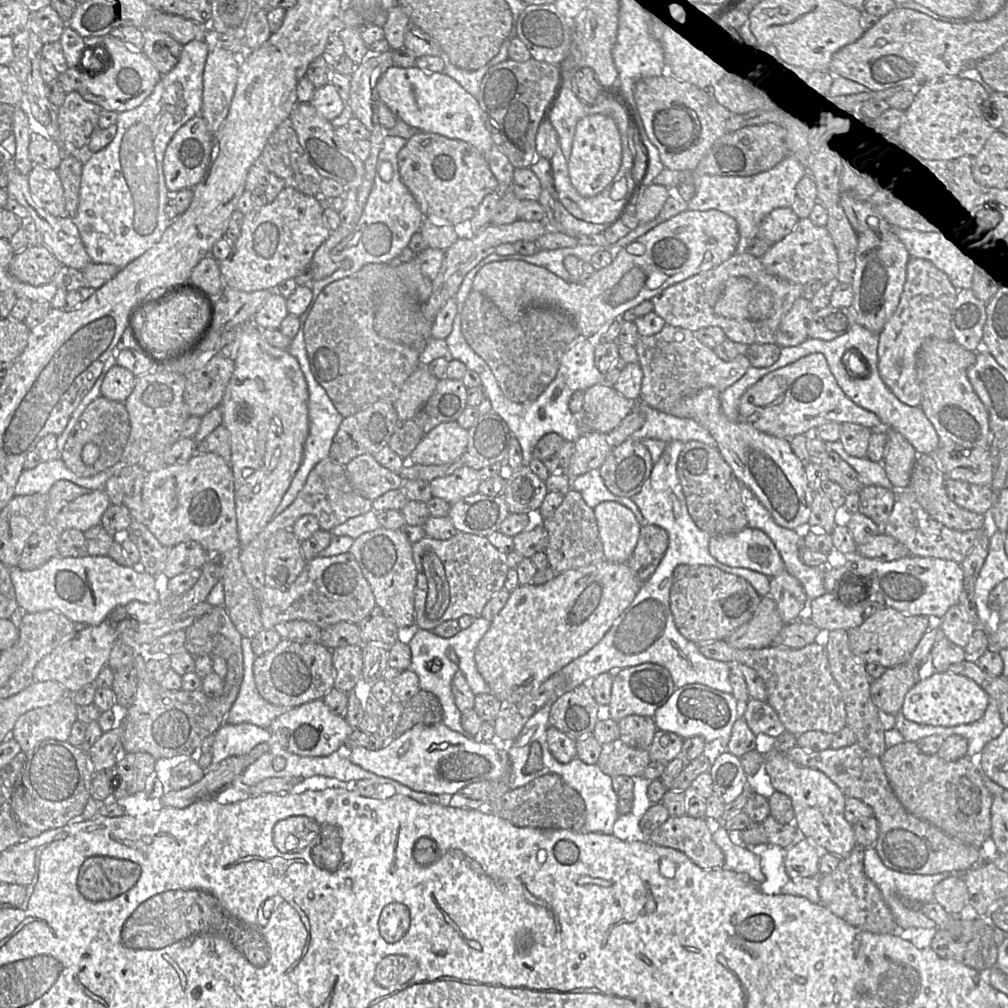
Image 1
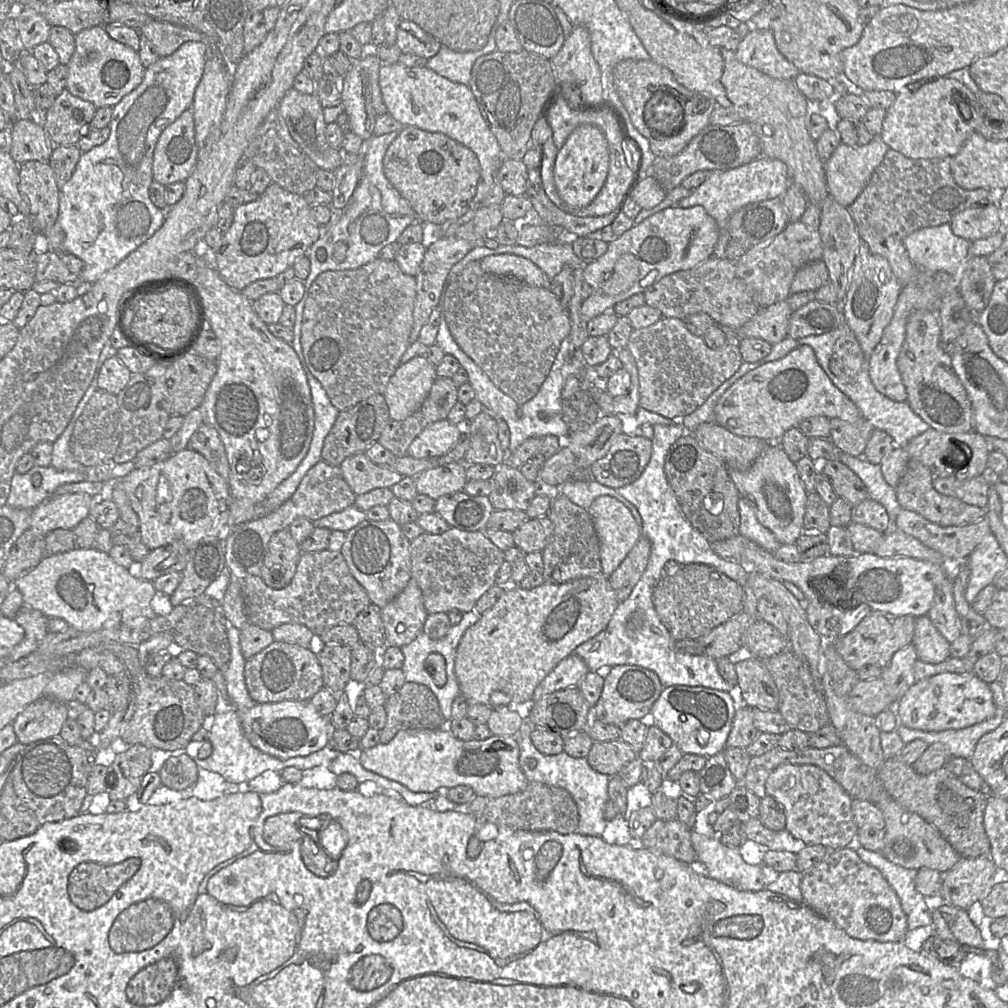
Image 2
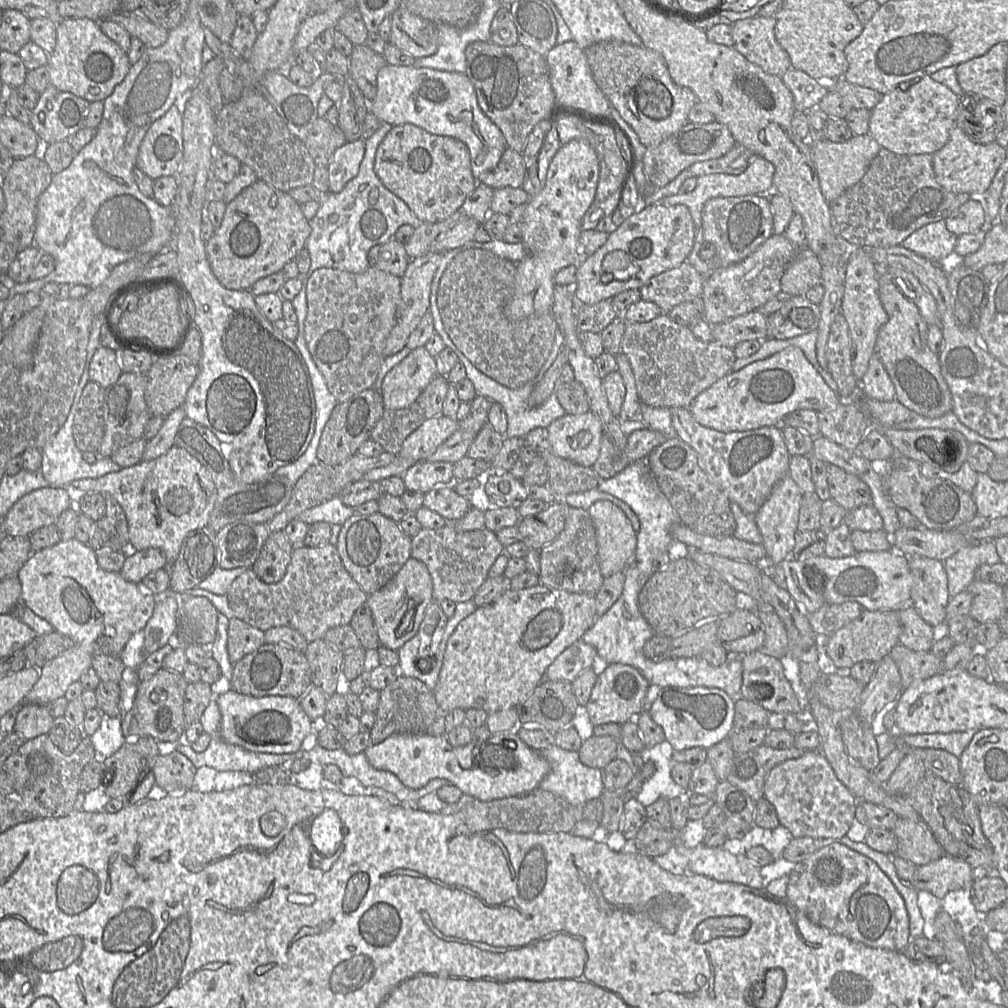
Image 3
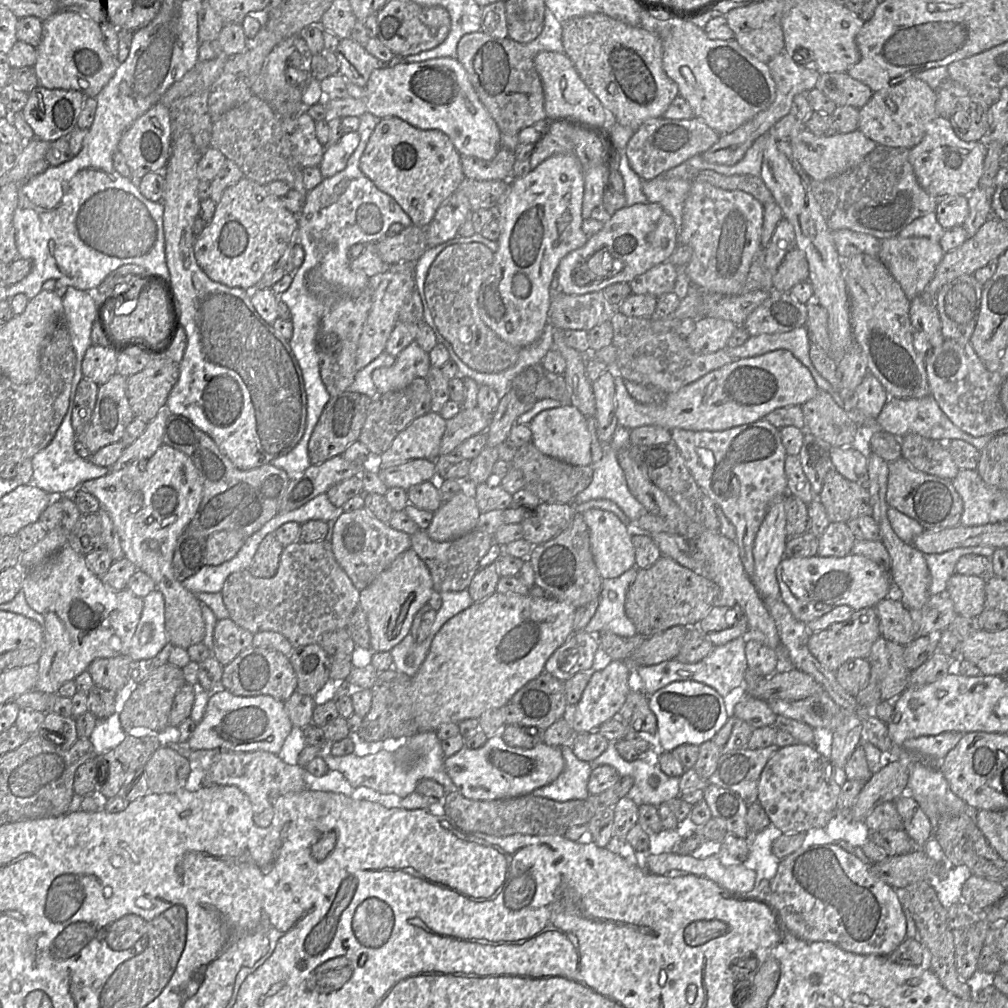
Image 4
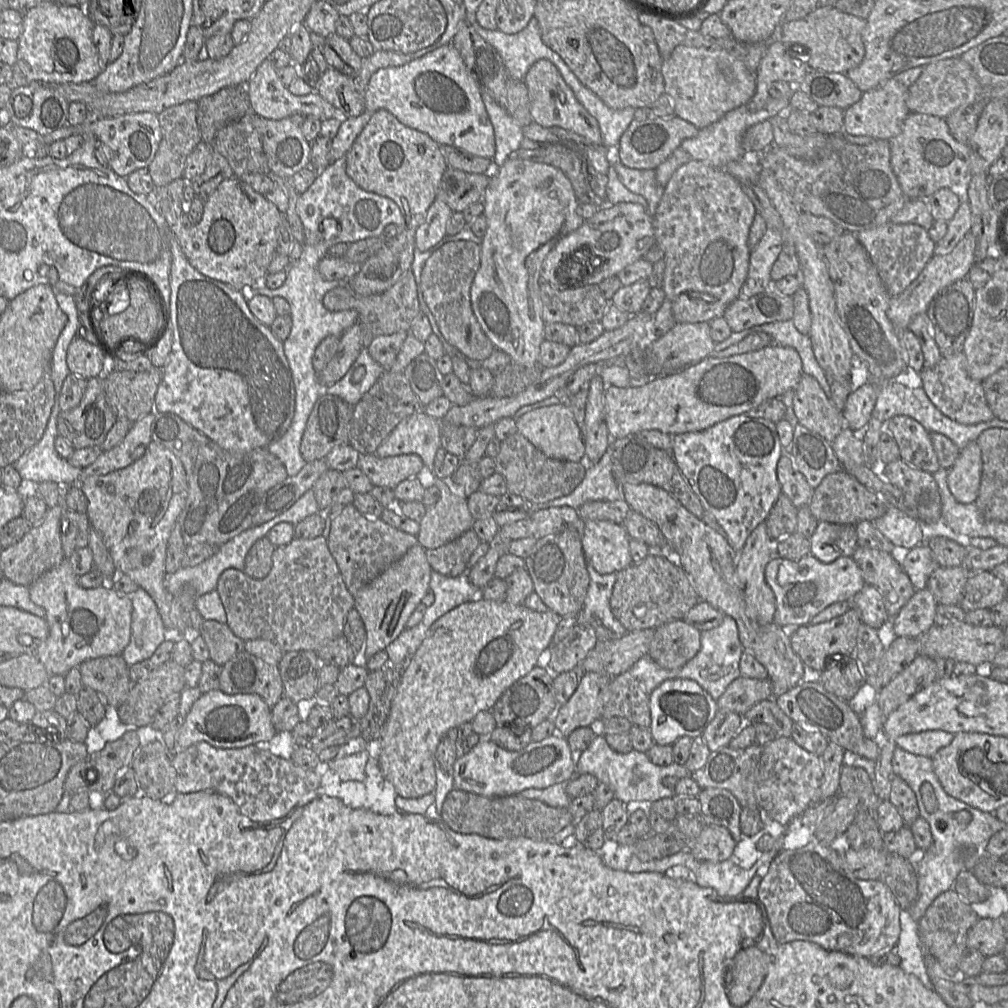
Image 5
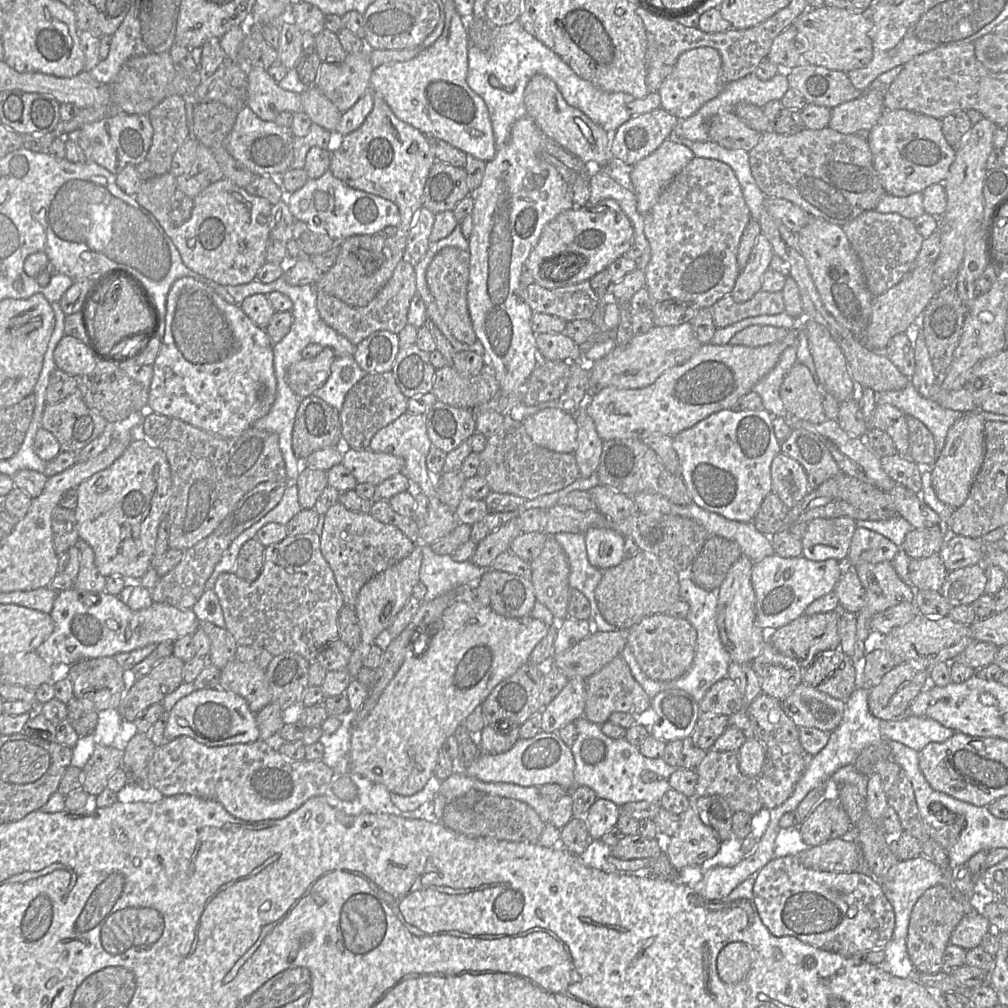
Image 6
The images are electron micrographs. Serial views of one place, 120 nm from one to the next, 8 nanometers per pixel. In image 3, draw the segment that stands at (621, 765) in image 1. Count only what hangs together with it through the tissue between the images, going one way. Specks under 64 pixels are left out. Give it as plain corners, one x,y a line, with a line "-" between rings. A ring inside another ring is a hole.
592,736
584,740
578,751
580,761
591,768
603,770
609,763
617,759
620,739
608,736

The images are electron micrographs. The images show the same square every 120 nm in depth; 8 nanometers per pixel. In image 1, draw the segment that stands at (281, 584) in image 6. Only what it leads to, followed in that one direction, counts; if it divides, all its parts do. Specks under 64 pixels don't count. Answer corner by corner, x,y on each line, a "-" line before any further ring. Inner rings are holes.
349,552
307,561
299,577
286,590
265,585
255,589
255,593
264,629
273,629
277,624
290,620
312,622
321,629
340,621
358,624
377,605
369,582

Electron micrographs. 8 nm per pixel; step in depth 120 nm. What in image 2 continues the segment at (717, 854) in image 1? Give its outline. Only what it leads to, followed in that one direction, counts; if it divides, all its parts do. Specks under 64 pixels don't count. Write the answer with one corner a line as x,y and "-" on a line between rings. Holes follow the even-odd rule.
657,819
642,836
641,845
691,864
697,861
697,854
691,841
691,832
691,828
677,819

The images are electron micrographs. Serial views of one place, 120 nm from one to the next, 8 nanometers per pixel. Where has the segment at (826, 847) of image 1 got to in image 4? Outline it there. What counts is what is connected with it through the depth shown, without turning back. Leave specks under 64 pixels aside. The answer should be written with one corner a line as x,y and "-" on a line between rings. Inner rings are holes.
813,745
780,747
766,763
758,784
758,802
773,826
786,833
824,827
837,813
842,776

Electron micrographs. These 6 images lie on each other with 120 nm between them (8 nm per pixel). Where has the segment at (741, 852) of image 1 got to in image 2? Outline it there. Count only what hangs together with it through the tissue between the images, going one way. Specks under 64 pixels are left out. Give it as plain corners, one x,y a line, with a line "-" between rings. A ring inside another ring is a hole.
692,830
691,841
697,854
697,861
703,865
703,871
710,878
740,891
760,891
765,888
762,882
762,871
759,865
746,863
737,847
721,843
718,836
707,837

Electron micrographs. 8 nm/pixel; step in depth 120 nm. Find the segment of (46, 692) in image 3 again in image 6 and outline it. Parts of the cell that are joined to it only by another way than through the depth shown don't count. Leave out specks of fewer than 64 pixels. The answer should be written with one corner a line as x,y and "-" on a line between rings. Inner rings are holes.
74,588
58,592
49,614
54,621
54,630
35,651
57,667
69,667
83,659
113,657
165,640
175,641
185,635
192,635
200,626
192,609
178,609
153,602
149,607
132,610
117,596
106,591
98,592
91,600
85,600

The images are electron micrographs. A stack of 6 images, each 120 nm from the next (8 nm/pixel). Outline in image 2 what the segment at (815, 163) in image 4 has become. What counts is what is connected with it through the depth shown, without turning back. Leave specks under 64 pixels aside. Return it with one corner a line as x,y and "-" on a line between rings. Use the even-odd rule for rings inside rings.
874,135
873,139
863,146
850,146
841,143
831,157
824,163
828,193
844,207
850,206
866,187
875,169
881,164
890,147

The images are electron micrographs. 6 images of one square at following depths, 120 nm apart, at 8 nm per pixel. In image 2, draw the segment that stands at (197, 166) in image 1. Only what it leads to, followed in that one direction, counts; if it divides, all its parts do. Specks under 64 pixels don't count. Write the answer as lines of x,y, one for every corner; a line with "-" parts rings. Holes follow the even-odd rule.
191,108
166,127
154,149
152,176
163,186
184,182
198,161
194,118

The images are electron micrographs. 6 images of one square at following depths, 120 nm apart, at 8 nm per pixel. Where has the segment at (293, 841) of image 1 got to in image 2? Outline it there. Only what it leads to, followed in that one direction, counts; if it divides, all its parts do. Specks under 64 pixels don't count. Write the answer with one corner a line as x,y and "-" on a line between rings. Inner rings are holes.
300,812
281,813
266,819
263,828
263,838
271,846
282,846
288,842
300,839
304,834
304,826
298,826
304,815

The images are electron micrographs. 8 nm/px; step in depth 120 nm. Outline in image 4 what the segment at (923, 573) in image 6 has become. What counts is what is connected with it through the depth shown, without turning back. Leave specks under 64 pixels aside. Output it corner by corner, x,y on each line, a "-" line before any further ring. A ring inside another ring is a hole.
953,574
947,583
946,594
951,598
957,615
975,618
986,609
985,584
982,577

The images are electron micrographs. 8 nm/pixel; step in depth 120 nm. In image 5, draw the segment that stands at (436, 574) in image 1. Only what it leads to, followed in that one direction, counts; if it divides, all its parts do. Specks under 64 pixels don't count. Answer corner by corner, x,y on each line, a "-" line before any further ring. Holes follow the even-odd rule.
473,528
438,548
426,549
431,568
448,577
457,577
469,569
469,560
480,544

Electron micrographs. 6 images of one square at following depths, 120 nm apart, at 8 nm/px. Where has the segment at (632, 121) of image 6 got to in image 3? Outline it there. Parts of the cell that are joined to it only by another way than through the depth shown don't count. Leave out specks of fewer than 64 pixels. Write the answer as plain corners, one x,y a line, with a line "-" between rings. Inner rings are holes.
716,121
706,124
689,122
658,146
647,147
642,160
647,182
652,187
662,188
694,163
719,158
736,144
732,133
724,124

